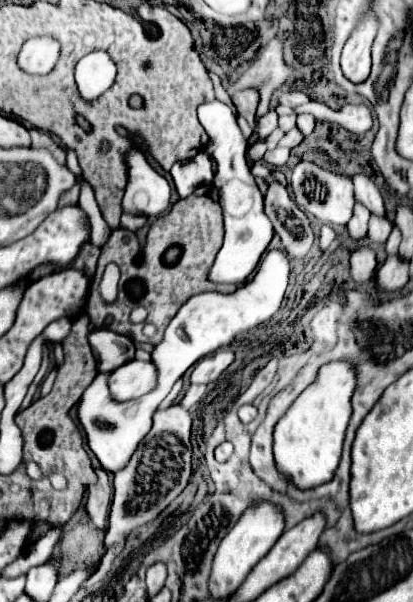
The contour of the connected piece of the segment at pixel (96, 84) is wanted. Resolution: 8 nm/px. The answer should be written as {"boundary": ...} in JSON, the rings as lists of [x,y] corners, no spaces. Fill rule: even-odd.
{"boundary":[[[90,52],[76,64],[76,86],[82,100],[90,102],[104,94],[116,76],[116,64],[112,58],[102,52]]]}

